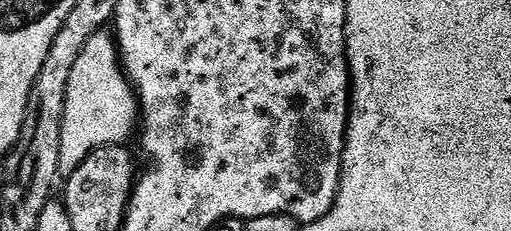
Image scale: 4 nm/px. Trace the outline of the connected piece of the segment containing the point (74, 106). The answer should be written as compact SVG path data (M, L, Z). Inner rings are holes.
M108 30L99 32L79 53L79 61L75 61L75 70L71 73L71 81L67 81L67 101L63 113L63 141L59 149L59 169L61 175L68 177L79 169L79 165L92 151L100 147L116 147L126 142L129 134L134 134L139 123L139 100L133 90L132 83L125 78L125 72L119 62L119 52L114 36Z

